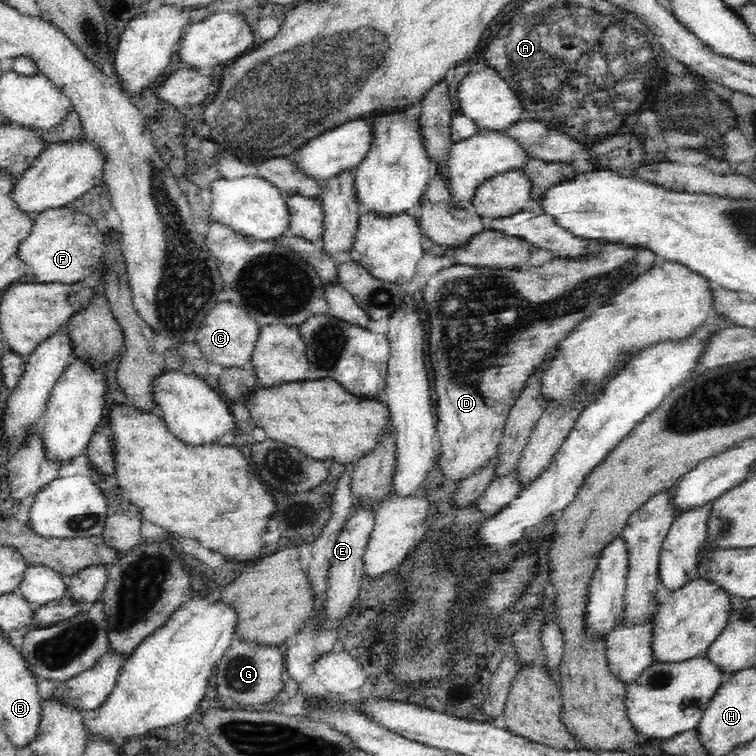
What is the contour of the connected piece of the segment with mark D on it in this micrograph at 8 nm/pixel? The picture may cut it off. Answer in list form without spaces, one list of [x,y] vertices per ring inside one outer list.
[[[598,242],[598,248],[593,252],[586,252],[584,256],[554,256],[550,262],[530,268],[530,270],[516,270],[509,268],[488,268],[487,266],[468,266],[454,264],[451,267],[442,269],[430,276],[425,288],[421,292],[421,300],[424,300],[422,317],[430,328],[430,362],[434,372],[435,391],[437,394],[437,451],[438,463],[445,478],[461,482],[476,468],[486,464],[494,454],[503,439],[503,432],[507,416],[517,396],[522,392],[529,376],[536,372],[536,366],[544,362],[544,356],[548,352],[559,347],[559,343],[580,324],[588,315],[591,315],[597,308],[608,304],[612,297],[622,292],[633,280],[636,280],[640,273],[647,271],[655,265],[656,254],[648,248],[638,248],[636,245],[620,244],[619,242]]]

